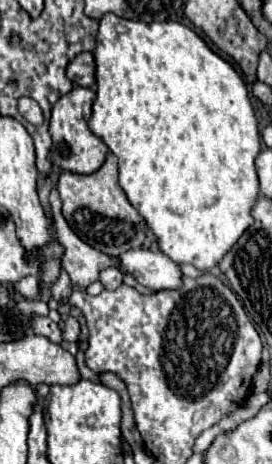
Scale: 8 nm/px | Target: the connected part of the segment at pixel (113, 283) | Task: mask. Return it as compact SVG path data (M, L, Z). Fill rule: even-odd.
M105 268L101 274L99 274L99 282L103 284L105 290L115 290L121 286L121 280L123 280L123 274L117 270L117 268Z

